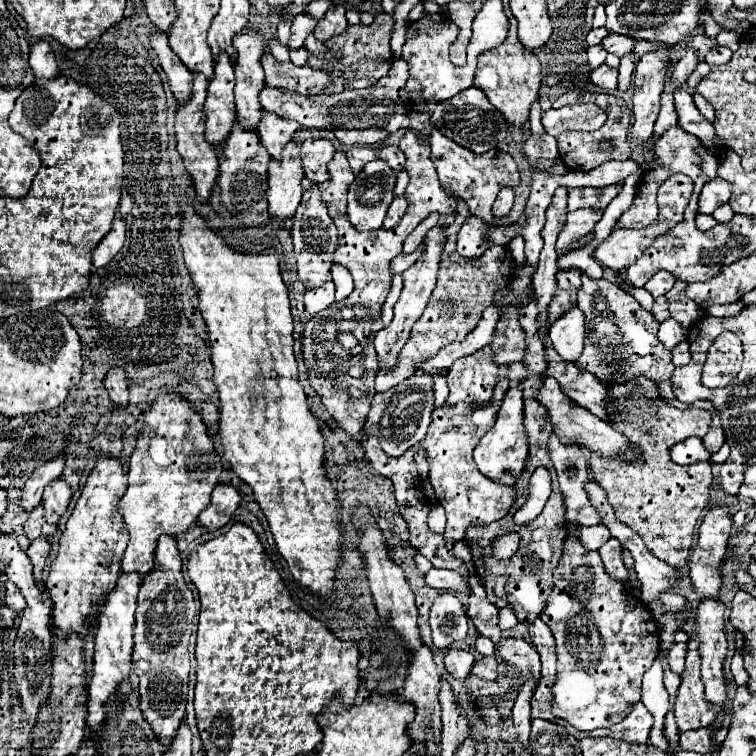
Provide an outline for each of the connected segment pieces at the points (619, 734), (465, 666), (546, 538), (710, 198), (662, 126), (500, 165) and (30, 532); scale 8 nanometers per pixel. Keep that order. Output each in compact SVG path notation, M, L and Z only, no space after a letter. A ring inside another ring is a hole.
M636 703L632 713L622 723L612 727L612 737L626 739L630 743L646 743L650 727L652 727L652 715L646 711L642 703Z
M448 649L444 657L446 669L456 679L466 679L470 675L470 669L474 665L474 655L464 649Z
M530 445L530 455L528 455L528 465L540 465L540 467L548 467L550 473L552 473L552 495L550 499L546 501L546 507L544 511L528 525L516 525L512 521L514 513L510 511L504 519L500 521L494 521L494 523L488 523L488 525L474 525L470 529L466 529L466 543L470 545L470 551L472 551L472 557L474 557L474 565L476 565L476 573L478 577L482 579L484 587L486 587L486 593L488 593L488 599L500 609L500 605L510 605L512 611L516 613L518 621L522 623L532 623L534 619L540 617L544 605L546 605L546 599L552 591L552 571L558 567L560 563L560 557L562 557L562 545L564 545L564 539L568 535L568 529L566 529L566 519L564 519L564 503L562 503L562 493L558 489L558 481L554 477L554 469L552 469L552 463L548 459L548 449L544 445ZM508 533L518 533L520 535L520 547L518 551L506 559L506 561L496 561L490 553L490 539L494 537L502 537L502 535L508 535ZM498 575L508 575L508 585L506 585L506 591L508 595L504 599L498 599L494 595L494 579Z
M716 177L716 179L708 181L708 183L704 185L702 193L700 193L698 213L712 215L716 207L720 207L720 205L724 205L724 203L728 203L728 201L730 201L730 195L732 195L730 185L728 185L724 179Z
M662 93L660 103L662 103L662 107L660 107L660 113L658 113L658 119L656 119L656 125L654 125L656 137L660 137L670 127L676 127L676 109L674 109L672 93Z
M436 129L432 131L430 147L432 147L432 163L438 171L438 179L440 179L442 187L448 187L454 193L458 193L468 203L472 215L484 219L486 223L492 223L492 219L494 219L492 203L494 203L498 191L502 187L514 189L520 183L520 173L518 173L516 161L500 149L488 151L484 155L474 155L470 149L464 149L458 143L454 143L452 139L446 139L446 135L442 135Z
M36 507L36 509L30 513L28 521L24 523L24 533L26 533L26 537L28 537L30 541L38 539L40 535L52 537L52 535L56 533L56 525L46 523L46 519L44 519L44 509L42 509L42 507Z

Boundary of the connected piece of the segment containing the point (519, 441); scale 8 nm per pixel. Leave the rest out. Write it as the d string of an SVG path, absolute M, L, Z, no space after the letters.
M512 385L504 395L504 401L502 401L502 407L498 411L498 419L496 419L494 427L476 445L474 461L476 461L476 465L484 477L512 487L524 469L526 455L528 455L528 439L526 439L526 429L524 429L522 391L516 385Z

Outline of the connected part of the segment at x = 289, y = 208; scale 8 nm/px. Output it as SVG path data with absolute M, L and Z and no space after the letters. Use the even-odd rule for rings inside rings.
M292 141L282 151L282 161L270 161L268 167L268 213L272 219L294 217L302 197L302 145Z

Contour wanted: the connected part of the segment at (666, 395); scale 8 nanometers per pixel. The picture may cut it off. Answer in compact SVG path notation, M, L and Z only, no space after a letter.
M582 275L582 289L578 291L578 307L582 309L586 321L586 343L584 353L576 361L580 371L592 373L600 383L604 385L616 385L616 383L628 383L640 375L654 379L658 385L658 391L666 403L672 407L688 407L686 403L680 403L670 385L670 377L674 371L672 365L672 353L658 341L658 321L650 311L644 311L640 303L624 293L614 283L600 279L594 281L586 275Z

